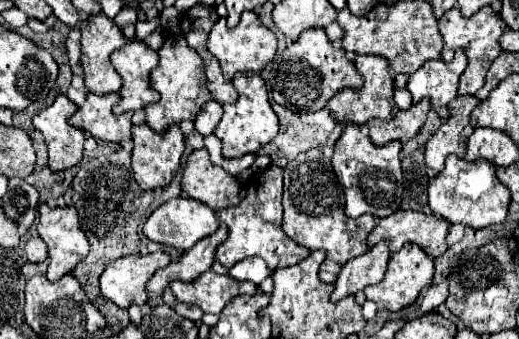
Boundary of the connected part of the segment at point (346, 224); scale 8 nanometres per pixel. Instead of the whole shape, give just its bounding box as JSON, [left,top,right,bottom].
[282,148,376,282]

